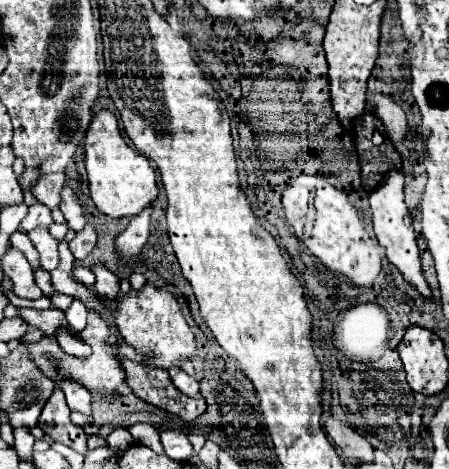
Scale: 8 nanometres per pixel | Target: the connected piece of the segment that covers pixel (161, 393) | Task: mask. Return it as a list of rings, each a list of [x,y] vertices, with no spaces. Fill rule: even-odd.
[[[122,357],[122,367],[126,371],[128,387],[140,399],[178,415],[186,423],[198,419],[208,407],[204,397],[190,399],[190,397],[178,393],[168,377],[168,371],[156,371],[152,367],[144,367],[142,363],[132,363],[126,357]]]

